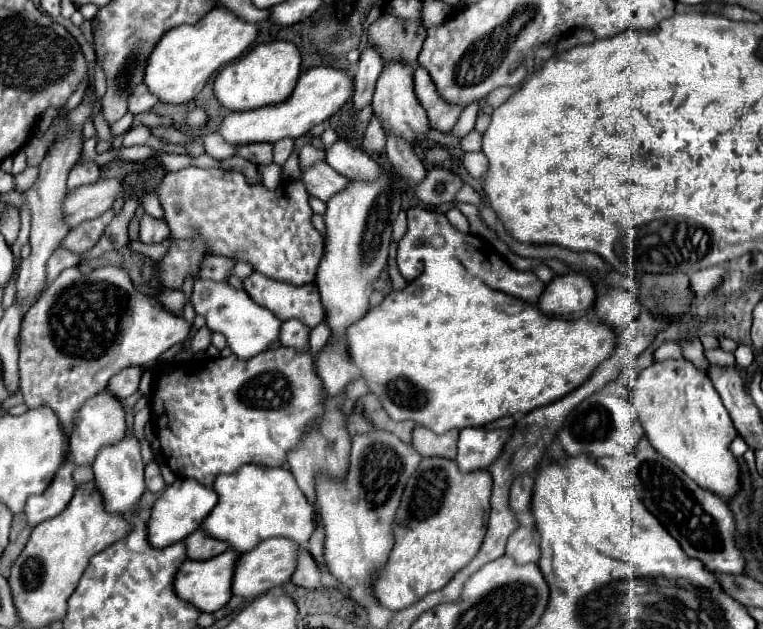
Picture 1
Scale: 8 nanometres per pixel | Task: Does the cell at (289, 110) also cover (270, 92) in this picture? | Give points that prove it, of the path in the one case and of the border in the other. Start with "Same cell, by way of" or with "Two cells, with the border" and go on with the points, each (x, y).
Two cells, with the border (228, 112), (253, 111), (254, 109), (280, 105), (281, 102), (288, 101), (296, 88), (302, 71)

